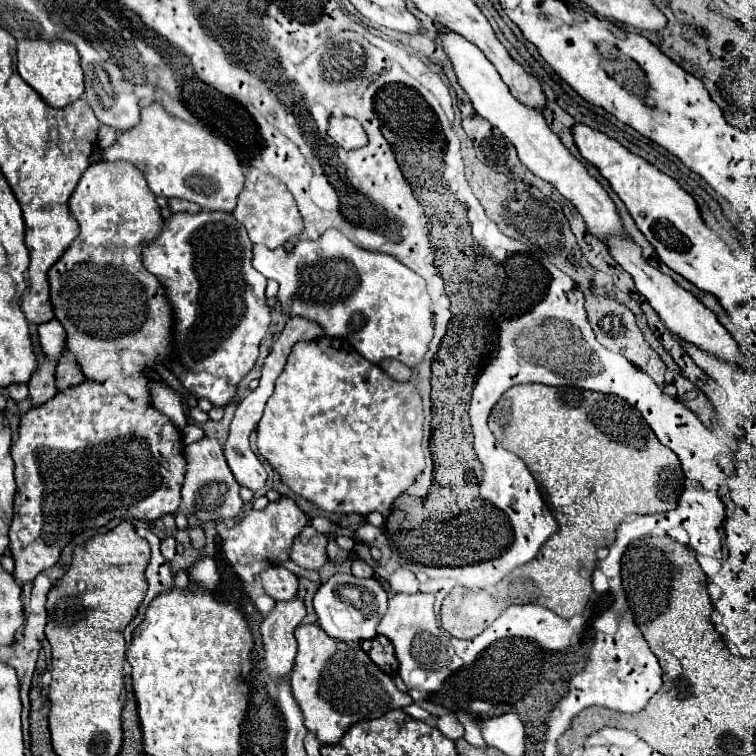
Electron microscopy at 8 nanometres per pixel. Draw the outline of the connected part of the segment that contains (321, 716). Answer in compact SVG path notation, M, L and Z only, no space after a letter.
M317 623L295 629L295 639L299 649L291 671L291 687L305 715L305 727L313 731L321 743L337 743L351 725L363 721L363 709L365 719L377 719L391 709L413 703L413 699L401 693L393 679L381 671L359 645L347 645L345 641L327 637Z

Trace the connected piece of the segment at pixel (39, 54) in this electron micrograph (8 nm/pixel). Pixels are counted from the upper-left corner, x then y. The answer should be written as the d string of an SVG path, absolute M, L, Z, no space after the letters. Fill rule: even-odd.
M21 39L17 45L17 69L19 75L29 83L49 105L65 107L83 95L83 71L81 57L69 41L45 41L45 39Z

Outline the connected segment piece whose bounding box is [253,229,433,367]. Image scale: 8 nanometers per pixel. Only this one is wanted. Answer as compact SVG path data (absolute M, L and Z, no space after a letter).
M329 229L317 241L303 241L303 253L285 253L281 247L271 251L265 245L255 245L253 267L267 279L275 279L279 283L277 299L281 301L285 313L317 321L329 337L347 339L365 359L379 363L391 357L405 363L407 367L415 367L423 361L433 339L431 299L425 289L425 279L399 263L393 255L361 249L341 231Z

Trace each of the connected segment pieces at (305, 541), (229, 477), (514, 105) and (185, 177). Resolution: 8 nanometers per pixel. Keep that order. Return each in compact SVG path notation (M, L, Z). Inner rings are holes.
M307 525L293 541L291 547L291 559L303 567L303 569L319 569L327 563L327 537L319 531L315 531L311 525Z
M203 437L191 445L185 447L185 485L183 485L183 501L189 513L199 523L217 523L227 517L239 517L245 511L245 501L239 495L241 485L235 481L231 469L227 467L227 461L223 457L223 449L213 437Z
M453 31L441 33L439 41L443 43L443 49L455 67L459 85L469 95L475 111L481 117L485 117L491 125L495 125L515 145L521 163L537 177L549 181L569 203L573 203L577 207L577 211L581 213L581 217L585 219L589 233L593 233L599 241L605 241L611 235L625 235L625 229L623 229L621 217L615 209L615 203L611 201L607 191L601 187L601 183L589 175L587 167L577 157L573 157L569 153L569 149L561 143L561 139L549 129L549 125L541 113L535 113L535 109L525 107L509 93L507 85L503 83L503 79L497 73L497 69L481 53L481 49L477 49L473 43L469 43L467 39L459 37Z
M157 103L141 109L141 123L119 135L117 143L101 151L103 161L129 161L145 177L155 195L181 197L201 205L205 211L231 213L243 189L241 161L223 139L201 125L169 117Z

